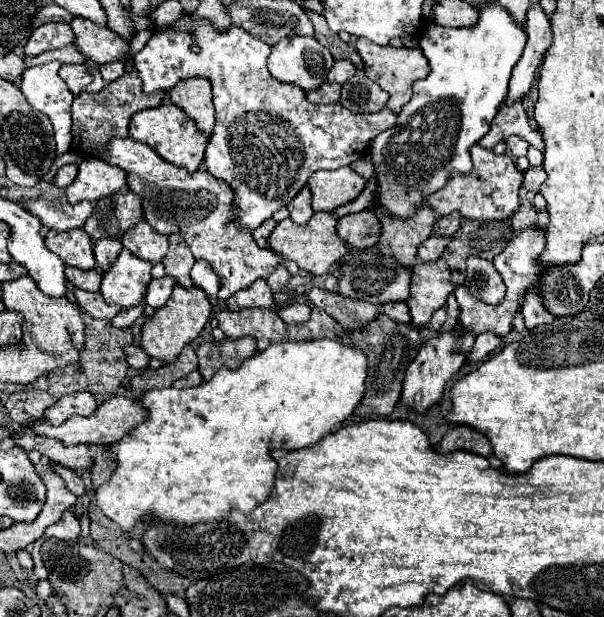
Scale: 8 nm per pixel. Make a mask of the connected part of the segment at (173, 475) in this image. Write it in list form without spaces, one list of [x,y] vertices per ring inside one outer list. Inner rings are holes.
[[[288,341],[274,343],[266,351],[256,353],[236,371],[220,369],[212,381],[204,381],[200,387],[146,391],[140,403],[148,409],[148,421],[118,441],[118,467],[110,481],[102,483],[94,493],[98,509],[124,533],[132,533],[146,517],[164,525],[198,525],[224,521],[234,507],[242,513],[252,513],[270,497],[272,483],[276,481],[278,465],[272,451],[312,447],[334,425],[346,421],[362,399],[366,367],[362,351],[344,347],[338,341]]]

